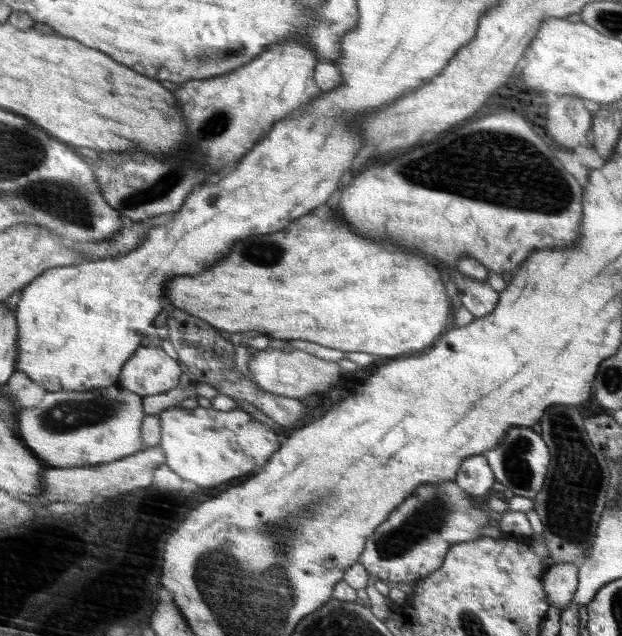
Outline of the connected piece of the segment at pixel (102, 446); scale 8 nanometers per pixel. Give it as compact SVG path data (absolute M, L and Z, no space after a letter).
M113 384L82 392L47 392L38 405L20 412L17 427L34 454L52 467L98 466L141 450L141 427L146 415L139 393Z

